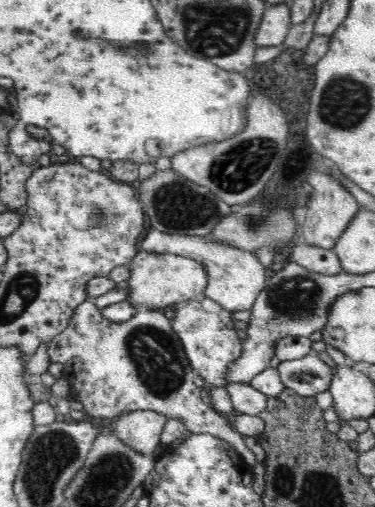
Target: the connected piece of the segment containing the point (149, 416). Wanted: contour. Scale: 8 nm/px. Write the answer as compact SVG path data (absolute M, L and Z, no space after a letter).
M134 409L115 418L114 434L138 453L154 457L166 420L167 416L152 409Z

